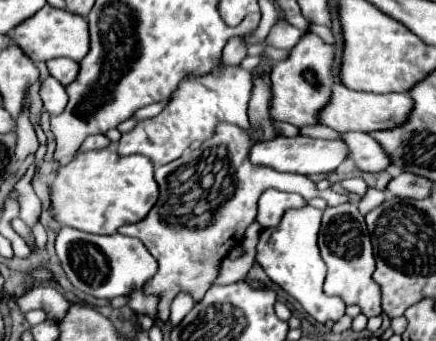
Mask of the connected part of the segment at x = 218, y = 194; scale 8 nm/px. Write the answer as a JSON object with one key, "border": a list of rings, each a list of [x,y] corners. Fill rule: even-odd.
{"border":[[[253,68],[251,76],[253,76],[253,92],[251,92],[251,100],[249,100],[249,128],[239,128],[235,124],[221,122],[215,128],[215,134],[209,140],[205,140],[199,148],[187,150],[181,158],[177,158],[177,160],[173,160],[165,166],[159,166],[155,170],[155,180],[157,180],[159,192],[161,192],[159,202],[151,208],[151,212],[147,214],[145,220],[141,220],[137,224],[127,224],[121,230],[121,234],[125,234],[125,236],[139,238],[145,244],[145,248],[155,256],[155,260],[159,262],[157,274],[143,284],[143,292],[147,296],[159,296],[157,320],[161,320],[161,322],[169,322],[171,300],[181,290],[187,290],[193,296],[193,300],[199,300],[211,288],[211,284],[219,276],[223,258],[235,246],[241,244],[247,226],[251,222],[255,222],[257,200],[259,200],[259,194],[263,194],[265,188],[281,188],[283,192],[295,192],[295,194],[301,194],[305,200],[321,197],[321,192],[325,192],[317,190],[315,184],[307,176],[285,174],[285,172],[277,172],[277,170],[267,168],[267,166],[251,164],[249,148],[259,140],[271,140],[271,138],[279,136],[279,130],[273,126],[273,118],[269,114],[269,106],[271,106],[269,72],[261,72],[261,70]],[[257,130],[263,130],[263,134],[259,138],[255,138]]]}

